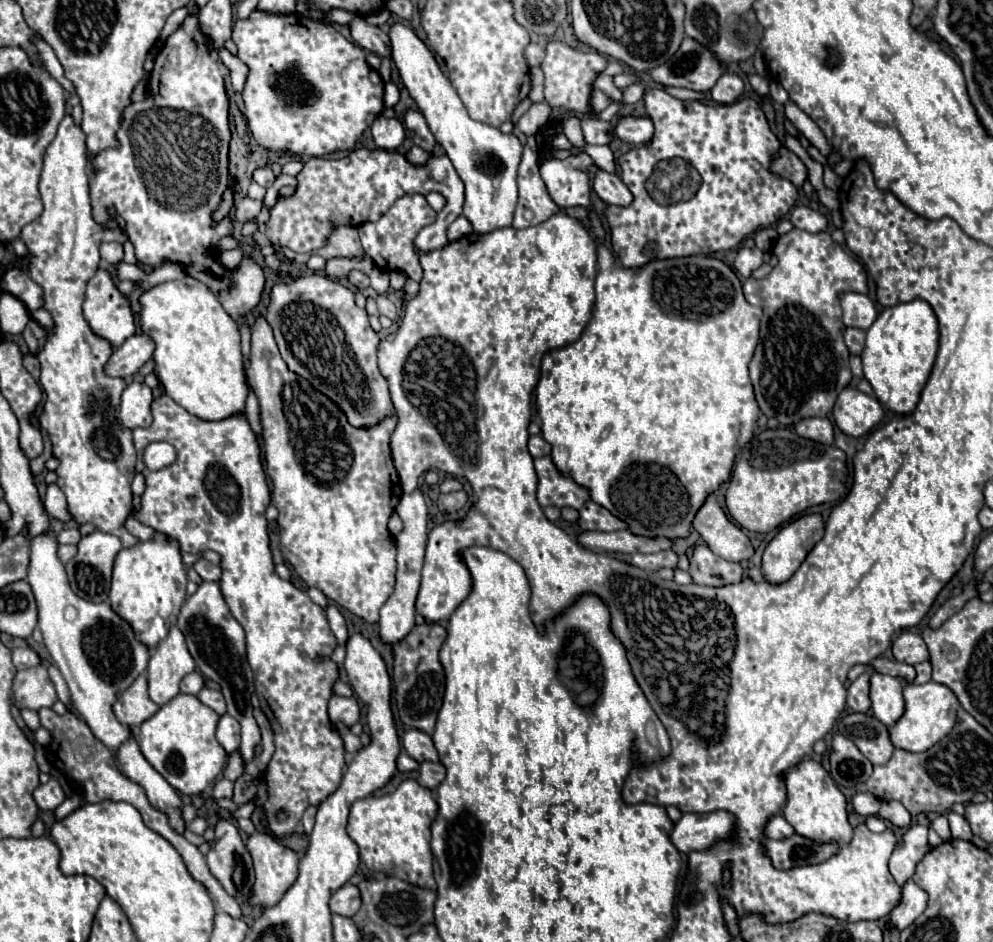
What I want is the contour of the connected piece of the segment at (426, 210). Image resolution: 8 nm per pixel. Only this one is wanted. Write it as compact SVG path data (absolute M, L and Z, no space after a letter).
M406 195L406 197L400 197L392 205L392 209L388 213L384 213L384 217L380 217L376 223L360 225L358 233L360 233L360 241L362 241L366 255L376 263L376 267L386 269L386 271L400 269L410 279L420 281L422 269L420 269L420 261L418 261L418 255L416 255L412 243L414 243L418 231L422 227L430 225L434 219L436 219L436 211L426 203L424 195Z

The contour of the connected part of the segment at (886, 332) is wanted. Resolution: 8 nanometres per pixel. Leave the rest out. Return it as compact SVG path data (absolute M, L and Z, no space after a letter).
M916 299L916 301L886 307L876 317L876 321L866 331L866 347L860 357L862 357L864 377L870 381L876 399L882 405L886 405L888 409L892 409L894 413L908 415L918 405L920 393L922 393L922 389L930 377L932 365L936 361L936 353L938 353L938 319L936 319L932 307L924 299Z

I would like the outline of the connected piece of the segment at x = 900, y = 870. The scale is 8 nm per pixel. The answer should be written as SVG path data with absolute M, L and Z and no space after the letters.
M910 825L890 857L890 873L898 885L904 885L922 859L922 845L928 845L928 827Z

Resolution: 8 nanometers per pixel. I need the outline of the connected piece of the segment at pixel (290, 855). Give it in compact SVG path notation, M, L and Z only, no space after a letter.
M270 833L250 835L248 841L246 841L246 847L248 847L248 851L254 859L254 871L256 871L256 883L254 883L254 889L252 889L250 905L254 905L254 907L276 905L276 901L280 901L280 897L290 889L290 885L298 877L298 859L300 859L300 855L296 851L292 851L290 847L282 845Z

